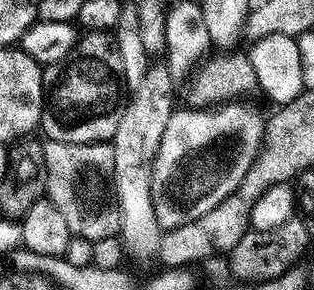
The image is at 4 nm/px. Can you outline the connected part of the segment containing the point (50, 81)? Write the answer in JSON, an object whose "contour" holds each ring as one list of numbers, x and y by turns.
{"contour":[[86,31,85,34,79,38,78,42,75,43,74,48,65,55,60,61,49,64,43,70,42,73,42,90,44,92,44,98,42,100,42,122,40,124,41,134,46,134,47,140,55,139,56,141,64,141,65,143,105,143,113,140,114,138,114,127,108,125,108,127,102,127,102,118,105,115,113,116,115,114,115,107,121,108,124,100,127,98,127,89,125,83,124,66,118,52,117,45,115,43,115,36,105,31]]}

